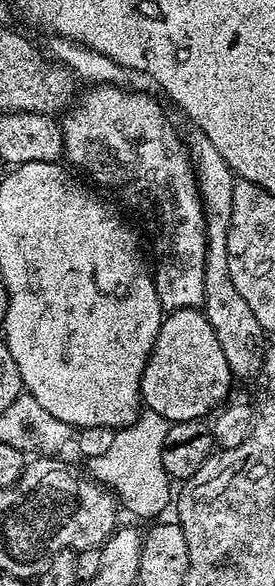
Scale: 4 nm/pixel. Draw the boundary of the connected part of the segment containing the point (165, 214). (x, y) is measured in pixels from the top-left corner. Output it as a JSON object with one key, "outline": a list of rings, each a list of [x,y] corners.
{"outline":[[[97,83],[86,89],[60,120],[65,159],[91,176],[103,193],[111,192],[128,211],[135,212],[154,235],[152,275],[163,309],[201,309],[206,227],[194,166],[183,137],[166,117],[163,101],[150,96],[154,94],[149,91]]]}

